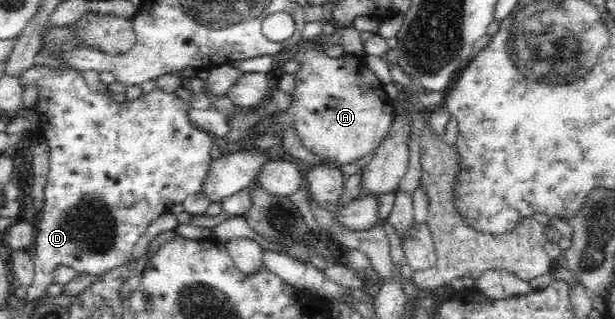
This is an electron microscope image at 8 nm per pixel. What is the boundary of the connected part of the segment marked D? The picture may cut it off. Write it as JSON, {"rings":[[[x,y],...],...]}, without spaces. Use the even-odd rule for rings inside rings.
{"rings":[[[32,65],[27,68],[16,79],[22,88],[28,85],[38,84],[39,92],[38,99],[33,107],[38,114],[37,127],[39,131],[43,131],[45,136],[45,143],[49,147],[49,170],[47,174],[47,182],[44,187],[45,201],[42,200],[43,213],[39,217],[35,230],[37,231],[35,243],[32,246],[31,253],[34,259],[34,279],[28,287],[27,295],[24,301],[26,303],[37,303],[47,296],[47,289],[54,283],[53,273],[57,267],[61,265],[71,267],[77,271],[77,274],[87,275],[100,275],[123,267],[127,261],[132,257],[134,246],[138,243],[139,239],[144,235],[147,227],[151,222],[162,214],[170,212],[174,205],[180,204],[185,201],[188,195],[195,195],[202,193],[203,181],[209,171],[211,165],[211,156],[209,151],[215,143],[208,132],[201,130],[194,126],[188,118],[188,111],[191,109],[191,102],[182,100],[175,94],[175,92],[165,92],[162,89],[155,88],[151,93],[141,93],[137,99],[125,102],[115,102],[110,97],[112,93],[107,91],[106,94],[93,92],[85,80],[81,71],[70,69],[59,69],[59,71],[52,71],[48,67],[40,67],[40,65]]]}

